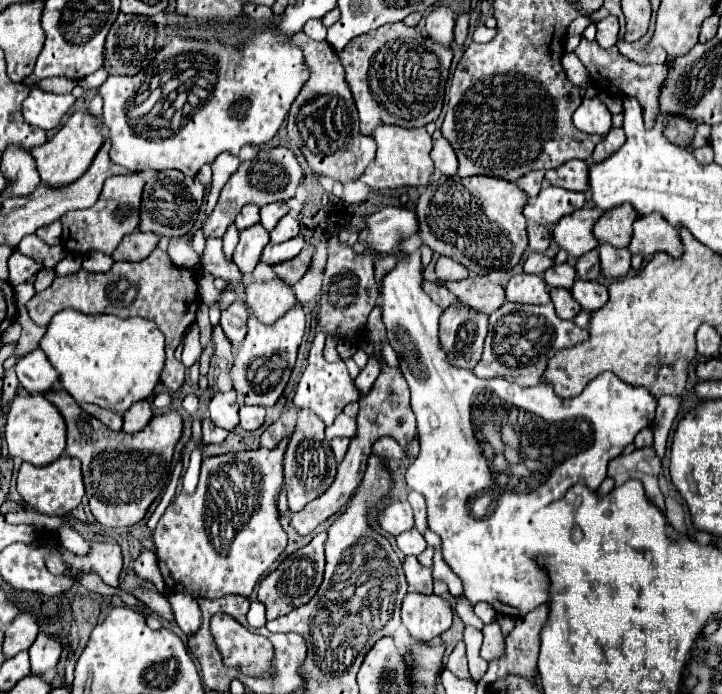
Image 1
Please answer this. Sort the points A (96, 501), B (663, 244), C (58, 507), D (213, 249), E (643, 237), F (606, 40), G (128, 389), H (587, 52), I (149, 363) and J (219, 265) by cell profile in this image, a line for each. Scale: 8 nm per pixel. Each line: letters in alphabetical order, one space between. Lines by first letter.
A
B E
C
D J
F
G I
H

